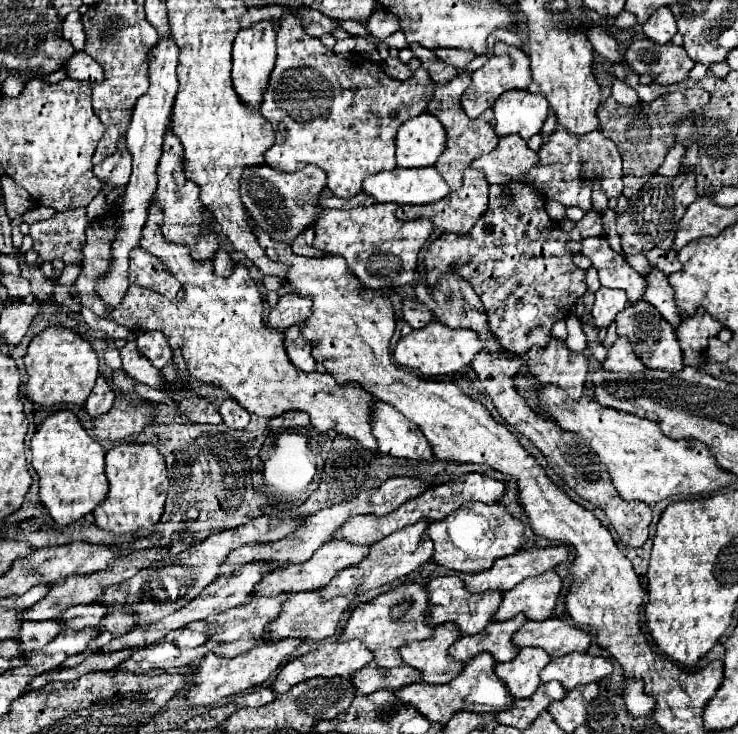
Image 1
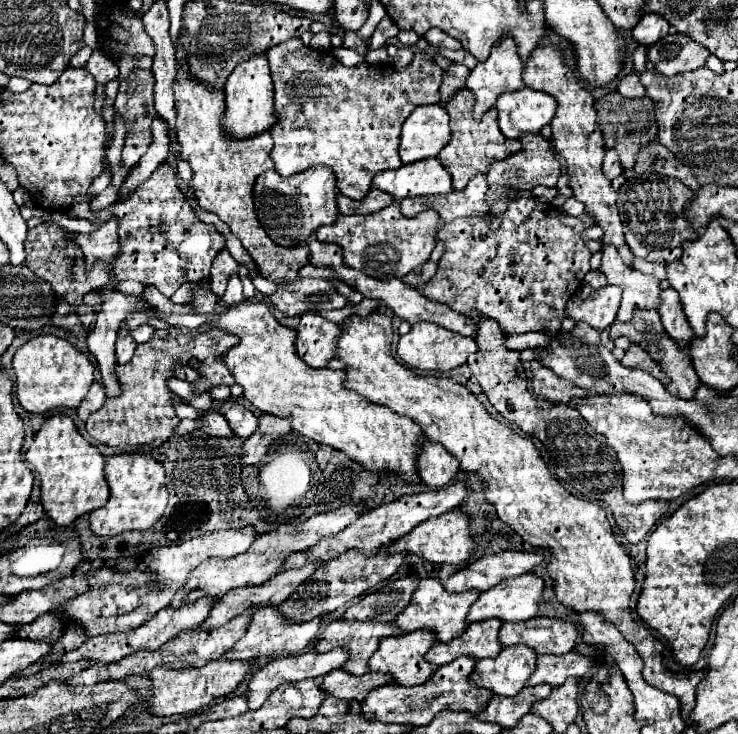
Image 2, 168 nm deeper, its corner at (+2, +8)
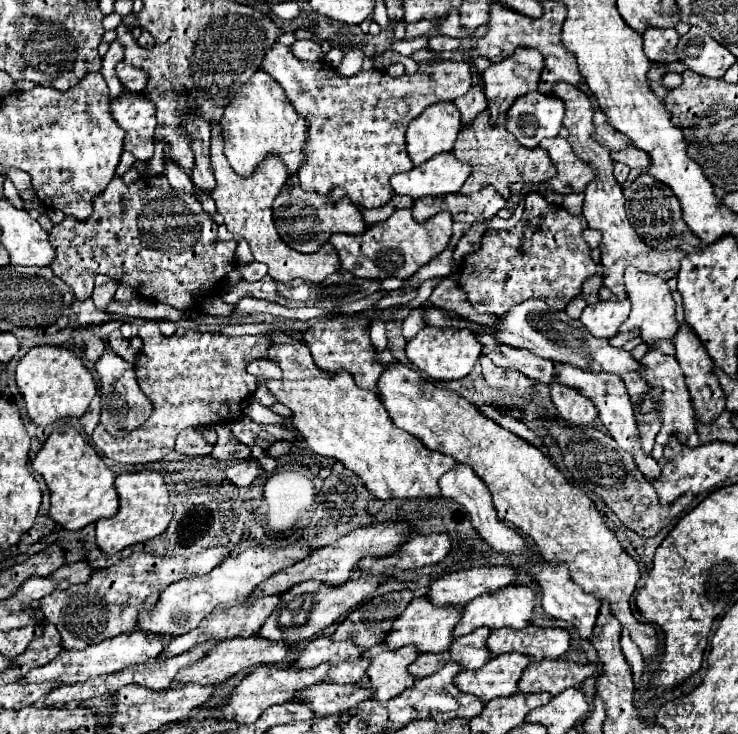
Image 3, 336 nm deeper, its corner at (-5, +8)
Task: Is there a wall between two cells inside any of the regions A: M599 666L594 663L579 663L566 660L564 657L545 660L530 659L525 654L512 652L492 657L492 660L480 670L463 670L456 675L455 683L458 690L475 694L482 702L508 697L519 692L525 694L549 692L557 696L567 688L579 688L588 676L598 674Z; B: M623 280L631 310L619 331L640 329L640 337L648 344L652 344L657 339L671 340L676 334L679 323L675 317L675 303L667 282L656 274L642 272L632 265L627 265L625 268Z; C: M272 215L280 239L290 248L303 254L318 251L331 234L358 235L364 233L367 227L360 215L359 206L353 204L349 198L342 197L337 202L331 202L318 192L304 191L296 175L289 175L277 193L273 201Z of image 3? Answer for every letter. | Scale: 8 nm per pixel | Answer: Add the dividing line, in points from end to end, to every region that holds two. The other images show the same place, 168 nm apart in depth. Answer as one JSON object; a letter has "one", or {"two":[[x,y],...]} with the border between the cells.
{"A":{"two":[[531,659],[519,677],[517,683],[519,691]]},"B":"one","C":"one"}

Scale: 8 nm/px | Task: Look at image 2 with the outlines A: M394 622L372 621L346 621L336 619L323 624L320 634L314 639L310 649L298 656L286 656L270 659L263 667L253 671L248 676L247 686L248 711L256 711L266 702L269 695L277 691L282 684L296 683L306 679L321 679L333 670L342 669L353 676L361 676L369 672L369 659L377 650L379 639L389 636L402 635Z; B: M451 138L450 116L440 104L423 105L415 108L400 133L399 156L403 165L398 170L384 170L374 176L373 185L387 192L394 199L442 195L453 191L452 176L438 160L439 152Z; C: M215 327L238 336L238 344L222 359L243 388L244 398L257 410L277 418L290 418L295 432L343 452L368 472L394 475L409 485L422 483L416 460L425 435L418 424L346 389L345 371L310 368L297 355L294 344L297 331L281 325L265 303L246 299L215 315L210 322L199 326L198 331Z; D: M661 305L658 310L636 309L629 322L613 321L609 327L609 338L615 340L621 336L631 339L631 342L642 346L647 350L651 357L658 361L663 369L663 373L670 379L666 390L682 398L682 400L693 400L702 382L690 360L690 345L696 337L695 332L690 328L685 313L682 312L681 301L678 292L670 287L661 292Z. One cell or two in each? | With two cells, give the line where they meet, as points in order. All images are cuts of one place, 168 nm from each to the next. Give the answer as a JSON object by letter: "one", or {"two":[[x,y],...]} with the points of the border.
{"A":{"two":[[309,649],[323,652],[333,647],[342,647],[348,653],[342,668]]},"B":{"two":[[437,157],[432,156],[418,159],[403,165]]},"C":"one","D":{"two":[[658,311],[664,331],[678,344],[688,348]]}}

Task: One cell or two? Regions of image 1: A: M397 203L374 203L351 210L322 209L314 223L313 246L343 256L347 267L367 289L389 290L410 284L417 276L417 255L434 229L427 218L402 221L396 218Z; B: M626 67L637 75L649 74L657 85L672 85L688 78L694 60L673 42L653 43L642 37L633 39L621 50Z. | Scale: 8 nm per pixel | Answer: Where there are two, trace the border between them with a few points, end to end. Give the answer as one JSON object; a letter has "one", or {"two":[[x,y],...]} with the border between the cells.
{"A":"one","B":"one"}

